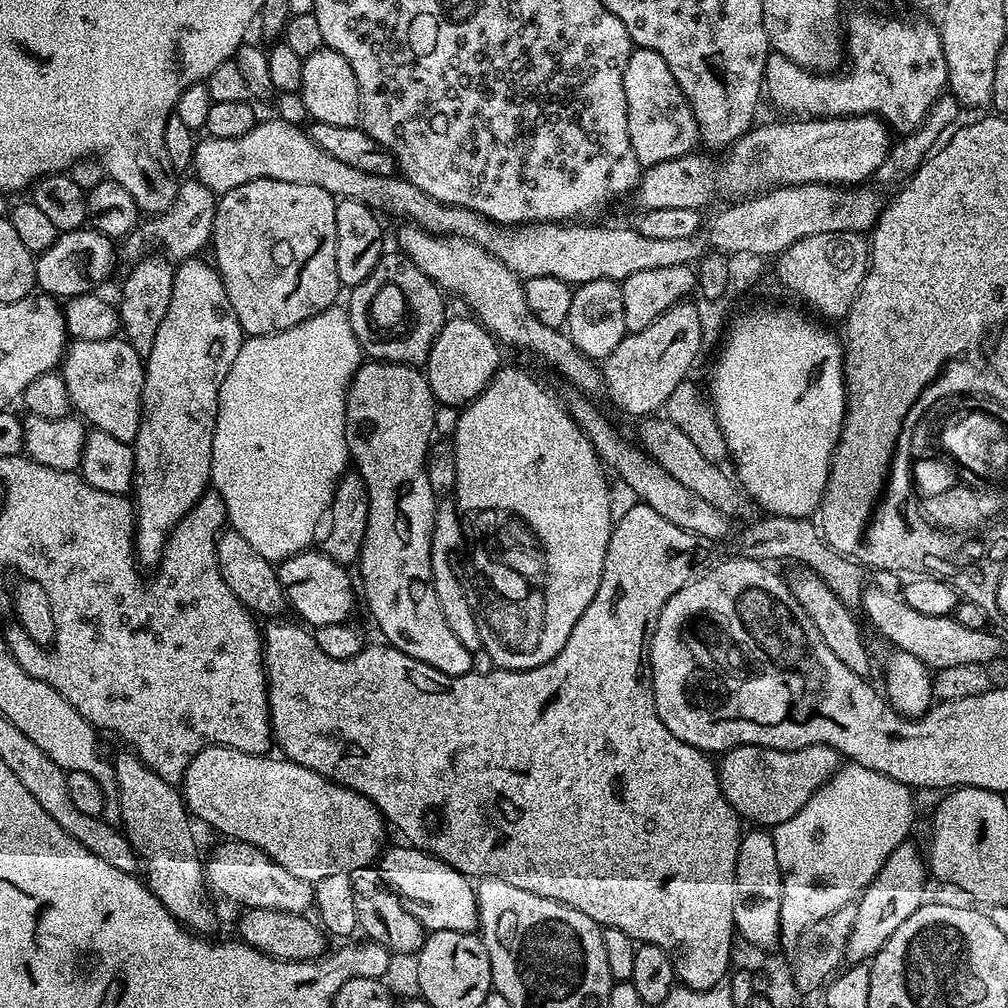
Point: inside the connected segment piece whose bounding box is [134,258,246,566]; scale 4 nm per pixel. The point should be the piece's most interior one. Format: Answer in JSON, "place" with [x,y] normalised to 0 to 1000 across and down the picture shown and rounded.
{"place":[198,334]}

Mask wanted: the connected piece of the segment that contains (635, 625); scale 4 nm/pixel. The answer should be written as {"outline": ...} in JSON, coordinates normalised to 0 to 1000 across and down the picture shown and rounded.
{"outline":[[[632,498],[623,509],[618,511],[615,517],[608,519],[607,541],[601,546],[599,572],[593,577],[593,589],[589,589],[589,597],[585,597],[585,601],[581,601],[581,605],[577,605],[577,613],[573,613],[569,625],[565,625],[565,633],[562,633],[562,641],[558,641],[558,645],[554,645],[554,649],[550,649],[550,653],[546,653],[546,657],[535,659],[533,663],[492,663],[491,666],[484,669],[474,669],[466,666],[457,671],[447,671],[446,669],[438,669],[438,665],[435,665],[431,661],[415,657],[415,653],[407,653],[407,649],[403,649],[399,645],[388,642],[381,637],[376,637],[377,639],[371,640],[370,643],[368,641],[358,643],[355,649],[351,649],[351,653],[332,655],[331,653],[327,653],[327,649],[319,649],[313,630],[305,622],[299,621],[297,618],[294,618],[295,620],[285,619],[282,613],[275,614],[273,617],[263,618],[266,620],[261,620],[260,623],[262,667],[266,671],[266,707],[270,713],[270,732],[273,741],[275,743],[278,741],[282,745],[279,746],[281,753],[291,754],[296,760],[304,760],[308,764],[319,768],[325,774],[329,774],[332,778],[337,778],[341,782],[346,782],[362,790],[377,805],[382,814],[388,820],[390,817],[405,832],[402,834],[408,840],[418,841],[419,844],[425,845],[428,849],[441,853],[450,863],[454,863],[460,869],[497,873],[514,883],[526,883],[526,887],[534,887],[538,891],[553,893],[555,897],[561,897],[577,907],[581,907],[589,916],[599,921],[617,923],[626,933],[630,933],[635,937],[653,938],[665,950],[667,961],[671,964],[671,972],[678,979],[688,980],[688,982],[704,982],[705,980],[715,979],[719,975],[724,961],[727,959],[727,957],[725,958],[726,929],[728,933],[728,922],[730,919],[728,915],[728,875],[730,874],[730,852],[732,851],[734,831],[736,828],[736,820],[734,821],[736,813],[735,811],[731,810],[730,805],[722,799],[720,792],[716,788],[716,784],[714,783],[714,768],[707,751],[703,747],[694,745],[693,742],[677,736],[677,732],[669,732],[669,728],[665,728],[665,724],[661,724],[657,712],[653,712],[653,704],[651,703],[649,688],[647,688],[647,672],[643,657],[645,628],[651,622],[653,613],[657,609],[657,601],[661,601],[663,594],[676,581],[686,579],[687,576],[694,572],[695,567],[702,566],[704,563],[702,551],[705,550],[706,544],[707,541],[701,534],[692,530],[685,530],[676,524],[671,524],[669,518],[661,518],[661,514],[657,514],[657,510],[653,510],[653,506],[649,506],[644,500]]]}

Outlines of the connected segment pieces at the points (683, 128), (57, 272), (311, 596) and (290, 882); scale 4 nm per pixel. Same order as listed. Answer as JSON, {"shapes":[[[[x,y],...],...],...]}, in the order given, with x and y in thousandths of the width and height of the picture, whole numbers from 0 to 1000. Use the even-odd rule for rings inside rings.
{"shapes":[[[[631,48],[625,54],[619,70],[621,89],[621,125],[625,131],[625,145],[636,165],[682,155],[691,146],[692,132],[687,107],[681,101],[665,65],[657,54],[649,54],[644,48]]],[[[90,224],[59,231],[54,244],[36,254],[37,287],[57,296],[88,293],[114,268],[115,246],[112,238]]],[[[303,546],[292,550],[288,554],[277,557],[274,563],[275,573],[278,576],[279,583],[282,586],[282,592],[285,595],[285,602],[291,607],[294,606],[299,611],[297,614],[303,620],[311,624],[322,623],[328,619],[344,619],[349,607],[349,583],[351,587],[351,575],[345,572],[346,564],[340,560],[332,560],[330,556],[325,555],[320,548],[316,546]]],[[[229,831],[219,834],[219,837],[204,849],[204,875],[210,883],[212,881],[224,892],[239,897],[237,900],[242,903],[263,901],[302,907],[311,900],[311,878],[307,874],[288,867],[284,859],[276,859],[276,855],[272,855],[263,845],[256,843],[256,839],[248,835]]]]}

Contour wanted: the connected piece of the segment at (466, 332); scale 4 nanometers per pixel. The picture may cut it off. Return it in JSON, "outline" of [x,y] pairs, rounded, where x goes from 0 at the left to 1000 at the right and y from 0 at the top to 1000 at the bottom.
{"outline":[[[452,313],[449,317],[448,314],[441,316],[435,335],[431,335],[431,343],[423,362],[425,382],[434,401],[454,406],[459,406],[472,397],[498,364],[498,345],[492,334],[475,317],[460,313]]]}

